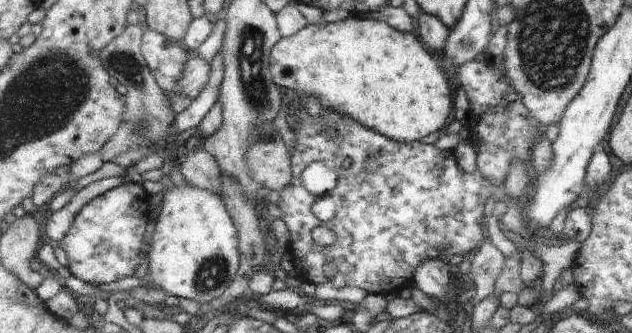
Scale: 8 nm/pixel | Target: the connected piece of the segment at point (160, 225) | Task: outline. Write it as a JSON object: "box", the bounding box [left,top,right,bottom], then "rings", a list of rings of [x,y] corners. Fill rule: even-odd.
{"box":[142,180,241,307],"rings":[[[144,180],[143,185],[150,194],[163,192],[154,234],[150,239],[148,272],[142,278],[147,283],[145,288],[160,289],[166,296],[186,298],[210,307],[233,285],[241,268],[240,232],[225,199],[188,182],[169,189],[154,181]]]}

